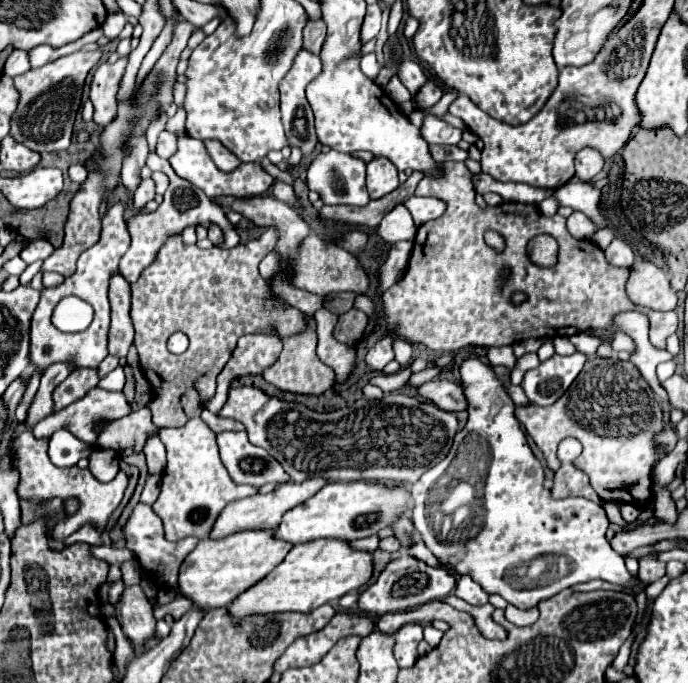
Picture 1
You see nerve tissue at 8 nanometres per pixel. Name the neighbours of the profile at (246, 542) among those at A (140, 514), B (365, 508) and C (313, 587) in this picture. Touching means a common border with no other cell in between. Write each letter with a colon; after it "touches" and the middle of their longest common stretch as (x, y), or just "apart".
A: touches (182, 562)
B: touches (280, 539)
C: touches (260, 578)

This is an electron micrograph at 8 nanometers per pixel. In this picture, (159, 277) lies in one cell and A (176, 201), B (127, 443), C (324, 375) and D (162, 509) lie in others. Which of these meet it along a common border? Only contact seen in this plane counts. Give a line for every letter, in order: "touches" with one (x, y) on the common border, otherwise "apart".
A: touches (155, 259)
B: touches (151, 417)
C: touches (290, 336)
D: touches (180, 426)

